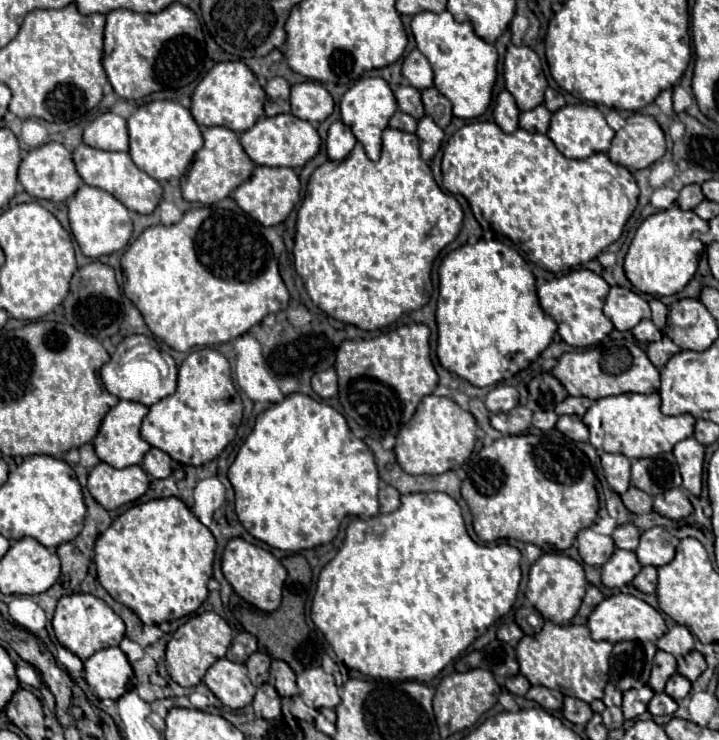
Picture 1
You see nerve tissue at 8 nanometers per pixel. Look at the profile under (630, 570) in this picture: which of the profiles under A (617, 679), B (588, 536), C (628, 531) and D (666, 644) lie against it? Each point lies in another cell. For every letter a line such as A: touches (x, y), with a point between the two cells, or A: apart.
A: apart
B: touches (609, 558)
C: touches (625, 549)
D: apart

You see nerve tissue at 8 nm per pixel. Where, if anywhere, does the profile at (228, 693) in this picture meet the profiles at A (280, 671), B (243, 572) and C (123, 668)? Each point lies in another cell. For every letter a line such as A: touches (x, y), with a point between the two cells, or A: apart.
A: apart
B: apart
C: apart

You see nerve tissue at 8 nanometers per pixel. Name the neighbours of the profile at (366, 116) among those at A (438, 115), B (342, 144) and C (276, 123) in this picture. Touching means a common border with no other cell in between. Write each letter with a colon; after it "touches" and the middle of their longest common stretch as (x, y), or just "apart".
A: apart
B: touches (350, 128)
C: apart

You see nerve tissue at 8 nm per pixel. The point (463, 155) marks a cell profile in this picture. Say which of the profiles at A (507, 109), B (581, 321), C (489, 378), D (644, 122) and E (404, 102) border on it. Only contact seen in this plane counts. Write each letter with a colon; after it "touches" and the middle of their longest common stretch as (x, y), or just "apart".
A: touches (502, 129)
B: touches (570, 270)
C: touches (518, 250)
D: touches (618, 163)
E: apart

